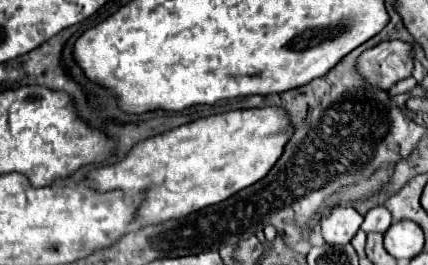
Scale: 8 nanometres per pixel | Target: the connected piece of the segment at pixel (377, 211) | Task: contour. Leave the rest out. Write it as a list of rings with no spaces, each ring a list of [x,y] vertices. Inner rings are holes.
[[[375,206],[365,214],[365,222],[361,224],[361,230],[369,232],[379,232],[385,234],[387,228],[391,226],[391,214],[385,206]]]

